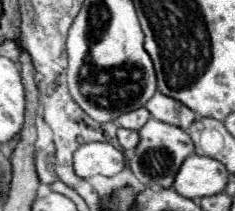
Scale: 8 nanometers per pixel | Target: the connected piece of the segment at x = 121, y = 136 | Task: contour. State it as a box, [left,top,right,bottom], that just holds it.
[118,128,138,150]

